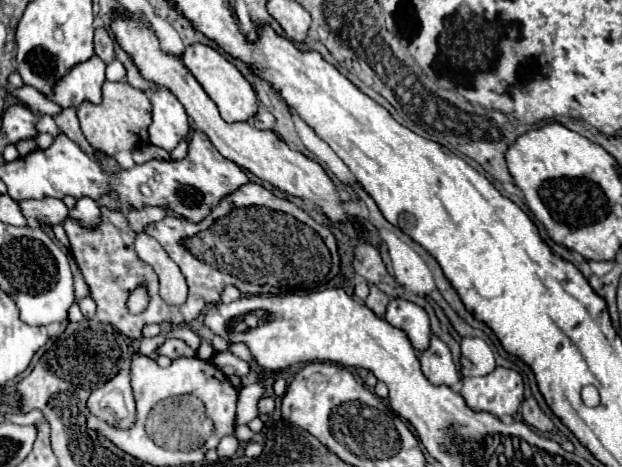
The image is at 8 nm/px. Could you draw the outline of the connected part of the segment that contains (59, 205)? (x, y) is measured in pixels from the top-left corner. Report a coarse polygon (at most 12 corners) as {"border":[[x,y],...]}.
{"border":[[60,198],[22,200],[28,220],[62,224],[70,210]]}

